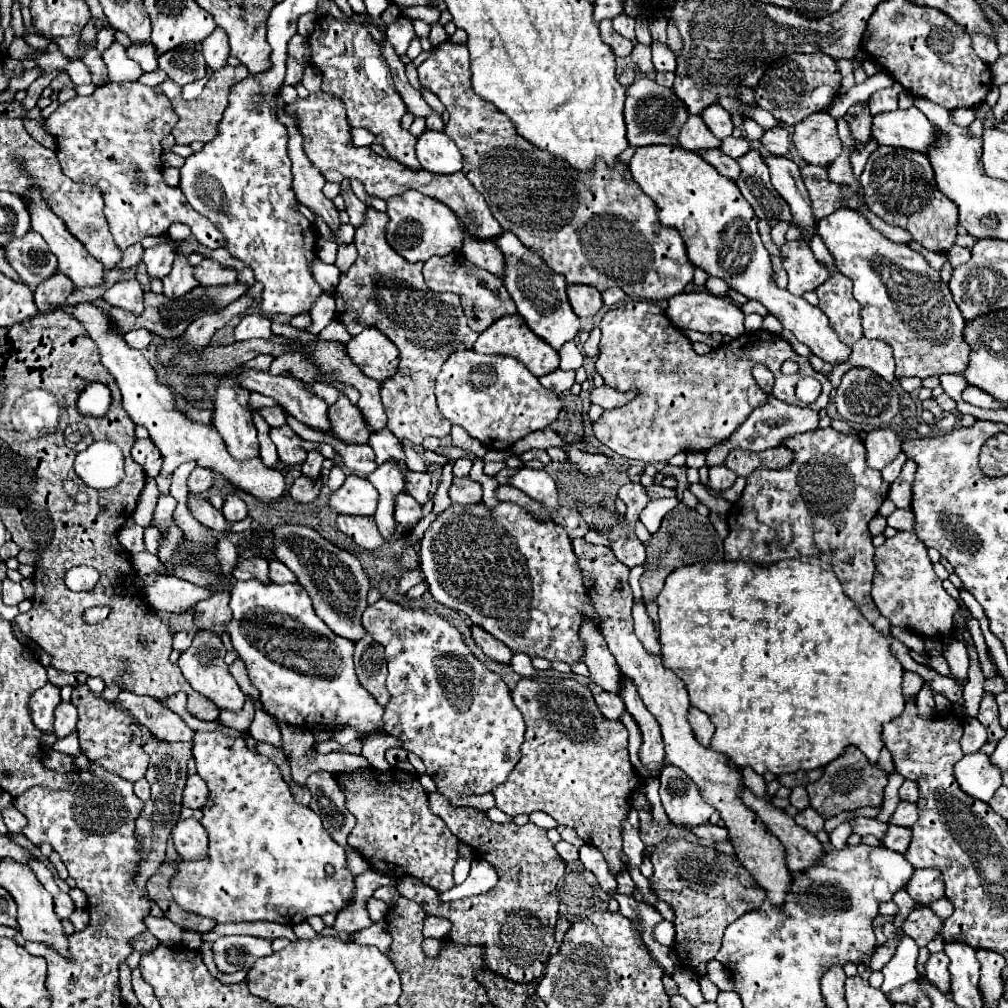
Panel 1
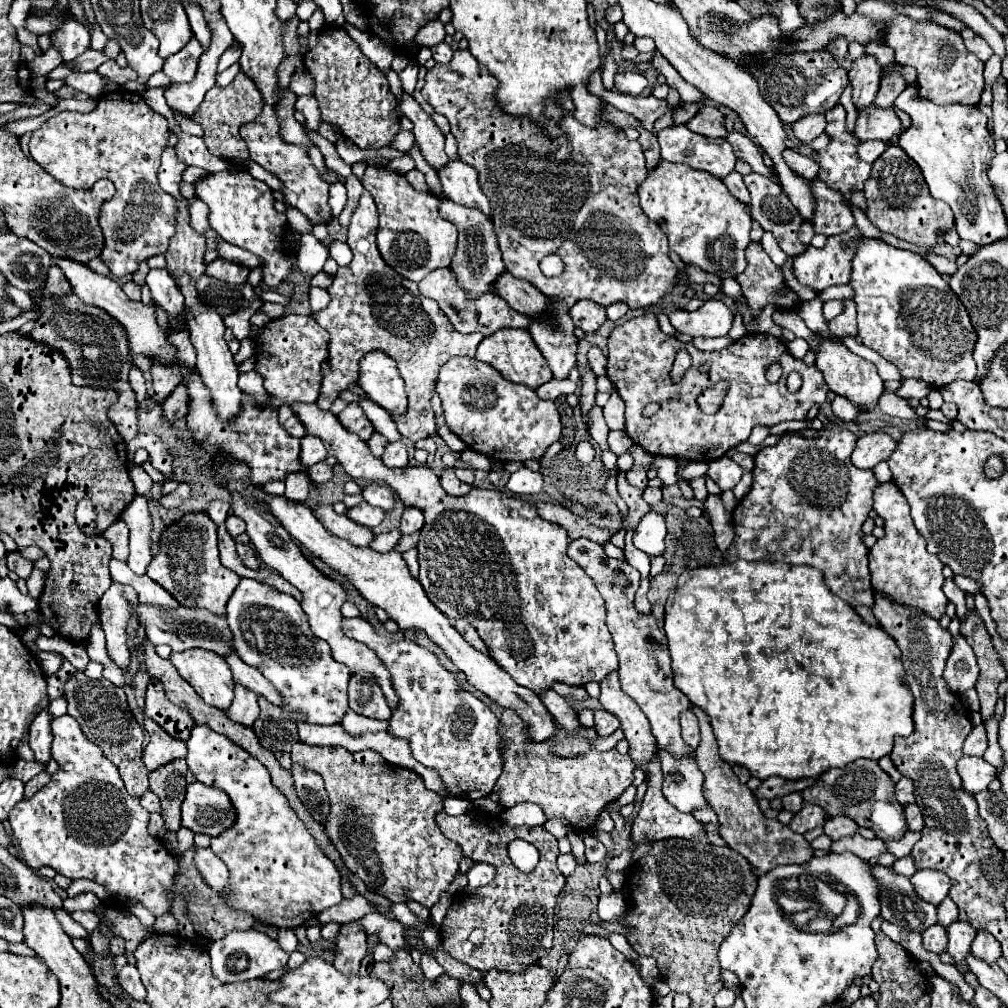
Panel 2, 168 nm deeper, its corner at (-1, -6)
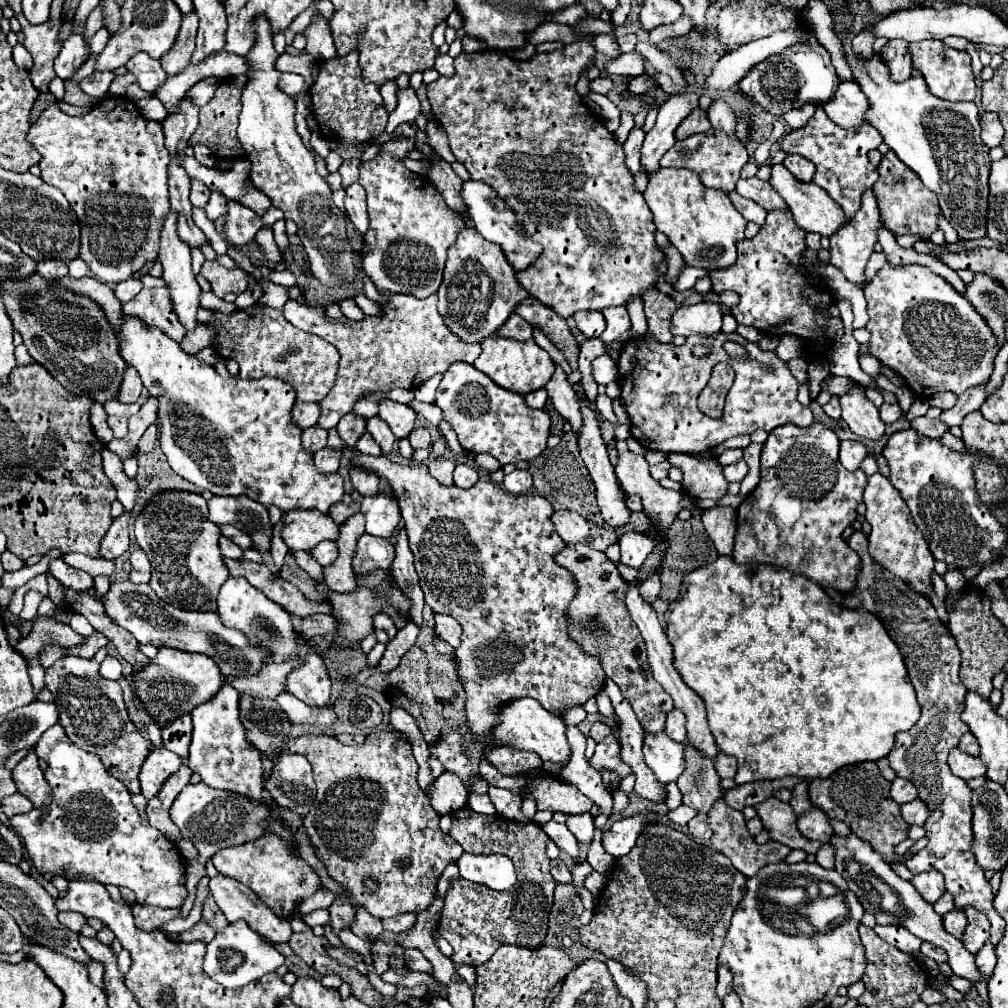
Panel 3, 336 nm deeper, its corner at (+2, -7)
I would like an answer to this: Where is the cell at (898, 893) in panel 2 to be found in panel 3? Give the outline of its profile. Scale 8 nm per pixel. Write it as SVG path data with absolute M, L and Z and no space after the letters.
M834 833L834 837L830 837L828 843L836 851L834 853L834 869L844 877L844 881L848 883L848 889L858 897L858 901L862 903L866 913L872 913L876 917L878 925L902 925L902 927L906 927L910 933L914 933L922 941L928 941L936 947L942 947L950 957L948 961L950 961L954 975L966 977L972 983L982 979L980 971L974 965L974 955L970 951L966 951L966 947L962 945L960 939L956 939L944 931L942 917L932 909L932 905L926 903L908 881L900 879L892 871L892 867L870 845L866 845L866 841L862 841L854 833L848 833L846 837L840 837Z

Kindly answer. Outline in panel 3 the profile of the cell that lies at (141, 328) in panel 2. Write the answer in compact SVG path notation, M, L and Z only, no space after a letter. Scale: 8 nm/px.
M124 317L124 327L122 327L122 357L128 365L132 365L138 375L142 377L142 383L144 387L148 389L150 397L158 399L158 429L160 429L160 449L162 453L166 455L170 467L184 479L188 479L190 483L198 485L200 489L206 489L214 495L246 495L262 505L276 505L282 513L286 511L292 511L292 509L316 509L320 513L328 513L328 509L336 503L342 501L344 497L344 483L342 483L342 477L338 473L318 473L318 469L314 467L314 453L306 451L302 447L302 441L300 441L300 429L294 425L294 419L292 419L292 407L294 407L294 389L292 385L286 385L286 381L278 381L278 379L272 379L272 377L262 377L262 379L222 379L216 369L208 363L204 363L202 359L194 357L194 355L188 355L188 353L182 353L180 345L176 341L172 341L170 337L166 337L162 331L158 329L148 329L142 325L142 321L138 321L138 317Z

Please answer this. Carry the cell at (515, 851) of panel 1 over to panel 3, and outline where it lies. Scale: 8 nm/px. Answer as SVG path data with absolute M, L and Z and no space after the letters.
M470 807L452 813L450 835L462 845L466 853L500 853L512 859L516 867L518 885L508 891L492 891L464 879L452 879L444 897L444 911L440 917L438 933L454 947L452 961L466 965L480 965L490 959L498 945L538 947L544 943L548 931L548 913L552 907L554 879L550 877L550 859L546 857L548 835L536 825L536 845L528 825L522 827L498 815L480 815Z

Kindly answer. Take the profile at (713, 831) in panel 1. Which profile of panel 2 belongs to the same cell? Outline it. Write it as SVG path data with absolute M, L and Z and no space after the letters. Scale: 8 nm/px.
M657 752L653 754L653 758L649 760L649 764L645 766L645 774L647 774L647 792L645 792L645 798L643 798L643 804L641 804L641 810L637 814L637 818L633 820L633 832L631 832L631 838L633 842L641 842L645 838L653 838L653 840L667 840L667 838L685 838L685 840L691 840L691 838L697 838L697 836L703 836L705 834L705 826L695 820L693 816L689 814L683 814L683 812L677 812L677 808L673 808L663 792L661 792L661 764L657 764Z

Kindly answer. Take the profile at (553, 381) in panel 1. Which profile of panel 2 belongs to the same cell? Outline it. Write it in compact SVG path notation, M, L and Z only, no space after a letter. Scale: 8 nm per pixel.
M553 378L551 382L539 386L539 388L537 388L537 394L539 394L543 400L555 400L557 396L573 394L575 390L577 390L577 384L571 382L569 378L565 378L565 380L557 380L557 378Z

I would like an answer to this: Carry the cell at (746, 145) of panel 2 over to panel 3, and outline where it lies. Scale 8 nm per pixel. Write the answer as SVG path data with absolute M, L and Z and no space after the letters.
M714 97L712 105L710 105L710 109L706 113L708 113L708 119L710 119L714 129L722 129L722 131L726 131L730 135L736 133L736 115L734 115L734 111L728 105L726 99Z

